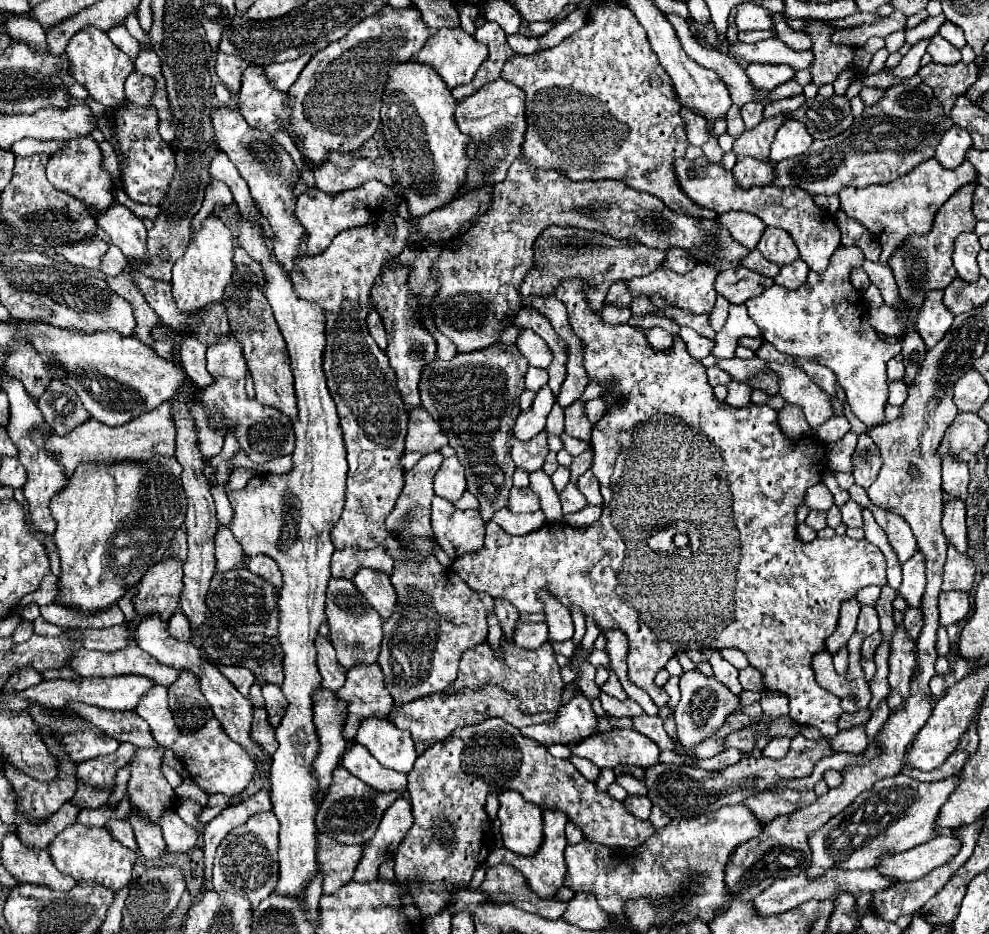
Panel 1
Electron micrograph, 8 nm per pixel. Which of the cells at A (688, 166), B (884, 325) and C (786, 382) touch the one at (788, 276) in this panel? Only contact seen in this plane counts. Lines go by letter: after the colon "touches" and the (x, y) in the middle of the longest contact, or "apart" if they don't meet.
A: touches (805, 262)
B: apart
C: apart

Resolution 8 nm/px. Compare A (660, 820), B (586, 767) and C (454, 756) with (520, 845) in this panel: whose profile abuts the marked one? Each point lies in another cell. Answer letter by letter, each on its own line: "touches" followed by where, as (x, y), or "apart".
A: apart
B: apart
C: touches (523, 797)

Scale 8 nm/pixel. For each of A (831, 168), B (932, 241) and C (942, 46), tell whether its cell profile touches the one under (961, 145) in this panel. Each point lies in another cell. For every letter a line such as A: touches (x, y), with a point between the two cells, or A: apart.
A: touches (940, 139)
B: apart
C: apart

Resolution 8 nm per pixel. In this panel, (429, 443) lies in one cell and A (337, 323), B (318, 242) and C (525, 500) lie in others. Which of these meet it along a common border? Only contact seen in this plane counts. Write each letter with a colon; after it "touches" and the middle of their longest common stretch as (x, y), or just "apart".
A: touches (406, 432)
B: apart
C: apart

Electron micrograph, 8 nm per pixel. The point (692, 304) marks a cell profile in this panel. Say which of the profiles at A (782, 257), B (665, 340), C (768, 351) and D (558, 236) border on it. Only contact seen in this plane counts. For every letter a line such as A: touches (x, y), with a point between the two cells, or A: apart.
A: apart
B: apart
C: apart
D: touches (644, 275)

